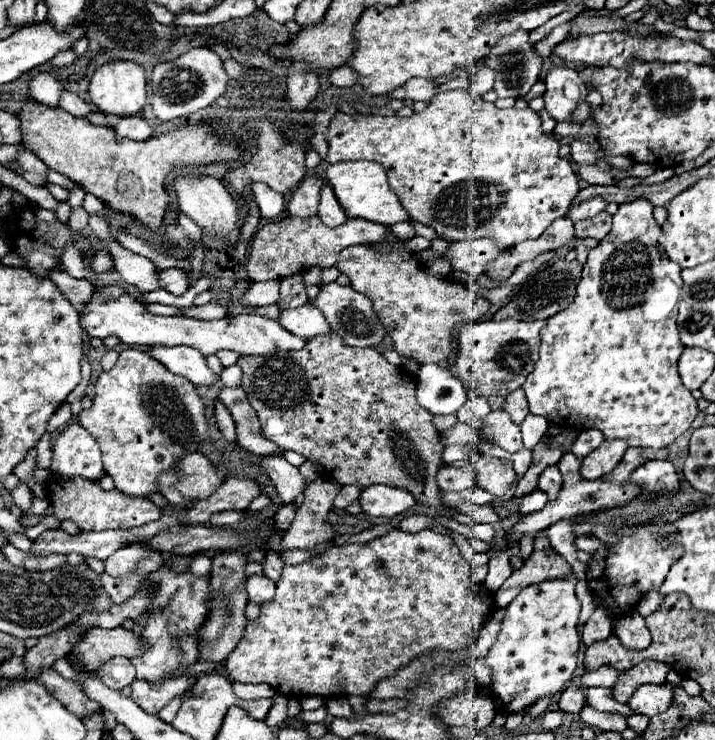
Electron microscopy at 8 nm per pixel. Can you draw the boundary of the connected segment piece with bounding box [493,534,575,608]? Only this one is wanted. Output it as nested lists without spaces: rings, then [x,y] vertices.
[[[539,534],[535,538],[535,550],[529,556],[529,560],[519,570],[515,570],[503,582],[503,586],[495,592],[493,598],[499,608],[505,608],[507,604],[511,604],[511,600],[527,586],[533,586],[533,584],[539,584],[545,580],[567,580],[575,574],[573,568],[563,558],[549,558],[545,554],[545,550],[549,546],[551,544],[543,534]]]

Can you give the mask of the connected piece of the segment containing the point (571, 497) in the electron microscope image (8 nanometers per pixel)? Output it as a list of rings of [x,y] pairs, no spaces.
[[[565,452],[561,456],[561,460],[557,462],[559,470],[561,470],[561,476],[563,476],[563,486],[559,490],[559,496],[557,500],[549,500],[545,504],[543,510],[535,512],[535,514],[527,514],[523,516],[511,530],[507,530],[503,534],[503,542],[509,544],[511,540],[521,540],[523,536],[537,536],[543,528],[559,522],[559,520],[565,520],[565,518],[573,518],[577,514],[587,514],[587,512],[595,512],[595,510],[601,510],[601,508],[613,508],[613,506],[621,506],[621,504],[627,504],[631,500],[635,500],[639,496],[639,490],[627,482],[623,484],[609,484],[609,482],[589,482],[589,480],[583,480],[581,474],[579,474],[579,466],[581,466],[581,460],[575,458],[571,452]]]

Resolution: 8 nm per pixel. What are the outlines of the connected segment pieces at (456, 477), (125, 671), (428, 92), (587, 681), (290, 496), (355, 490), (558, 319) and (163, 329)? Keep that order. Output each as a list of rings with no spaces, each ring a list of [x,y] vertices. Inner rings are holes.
[[[467,464],[465,468],[453,468],[453,466],[443,466],[437,474],[437,486],[441,490],[449,492],[461,492],[465,488],[475,486],[475,476],[473,476],[473,466]]]
[[[120,656],[115,660],[109,660],[103,668],[97,670],[97,674],[101,674],[101,678],[107,686],[113,686],[119,690],[129,686],[135,680],[135,668],[133,668],[131,660]]]
[[[411,78],[411,82],[405,82],[399,90],[393,90],[391,98],[429,102],[437,94],[437,90],[439,90],[437,82],[427,82],[425,78]]]
[[[603,666],[599,670],[585,670],[585,674],[581,676],[581,684],[583,686],[603,686],[603,688],[611,688],[617,680],[617,670],[609,668],[609,666]]]
[[[263,456],[259,460],[259,466],[273,480],[273,484],[285,504],[293,502],[297,498],[297,494],[301,494],[305,490],[305,480],[299,474],[299,468],[289,464],[283,456]]]
[[[343,486],[343,488],[339,490],[333,506],[335,506],[335,508],[347,508],[347,506],[351,506],[351,504],[359,498],[359,494],[361,494],[359,486]]]
[[[637,198],[633,202],[623,202],[619,204],[619,210],[613,216],[613,228],[611,232],[599,242],[599,246],[595,246],[589,252],[587,264],[583,266],[583,276],[581,282],[577,286],[577,296],[573,300],[573,304],[565,310],[561,310],[559,314],[551,316],[547,320],[547,326],[541,330],[541,350],[539,350],[539,360],[533,368],[533,372],[527,376],[523,390],[529,402],[529,412],[531,414],[539,414],[545,416],[549,424],[557,424],[565,430],[587,430],[587,428],[597,428],[603,432],[603,436],[607,440],[625,440],[629,446],[641,446],[641,448],[665,448],[669,446],[673,440],[677,440],[695,420],[697,416],[697,400],[693,398],[693,394],[683,386],[679,372],[677,372],[677,360],[683,352],[683,344],[679,342],[679,334],[677,334],[677,304],[679,304],[679,296],[681,296],[681,266],[677,262],[671,262],[667,258],[667,254],[663,254],[663,250],[659,250],[659,230],[661,226],[655,222],[653,218],[653,204]]]
[[[93,294],[87,308],[81,312],[81,326],[87,330],[91,338],[107,338],[113,334],[121,342],[137,346],[191,346],[203,352],[205,356],[217,354],[219,350],[233,350],[241,356],[257,356],[275,350],[301,350],[305,346],[301,338],[279,326],[277,320],[259,314],[243,312],[233,318],[211,322],[181,316],[153,316],[147,310],[143,310],[143,304],[133,296],[121,296],[117,300],[111,300]]]

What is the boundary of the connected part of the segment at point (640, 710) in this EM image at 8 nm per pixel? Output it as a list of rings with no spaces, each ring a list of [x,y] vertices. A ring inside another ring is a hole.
[[[643,684],[635,690],[635,694],[629,698],[629,708],[637,714],[643,714],[647,718],[659,714],[659,712],[665,712],[671,704],[673,696],[671,696],[671,688],[661,684]]]

